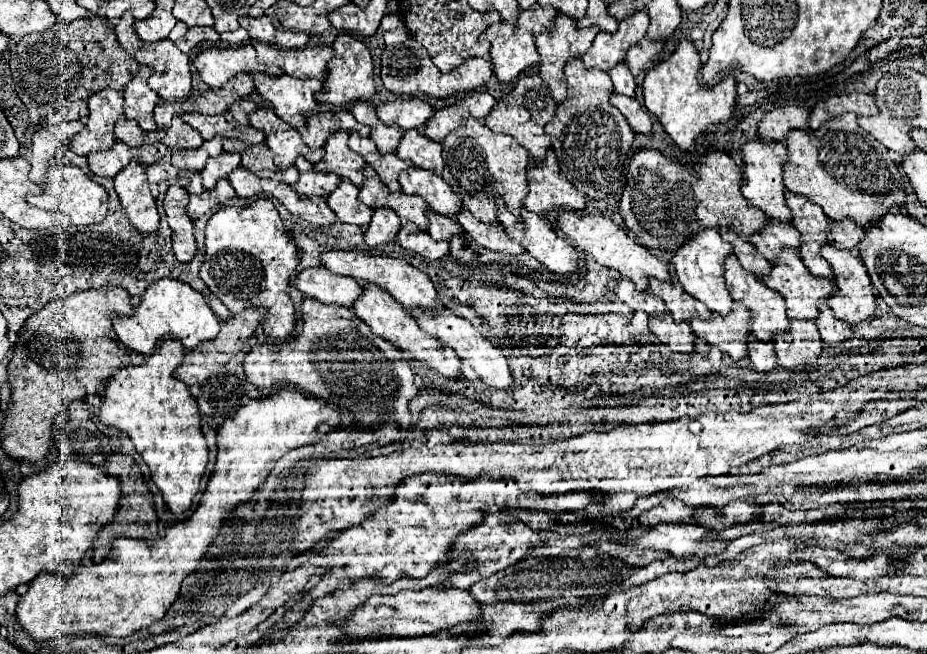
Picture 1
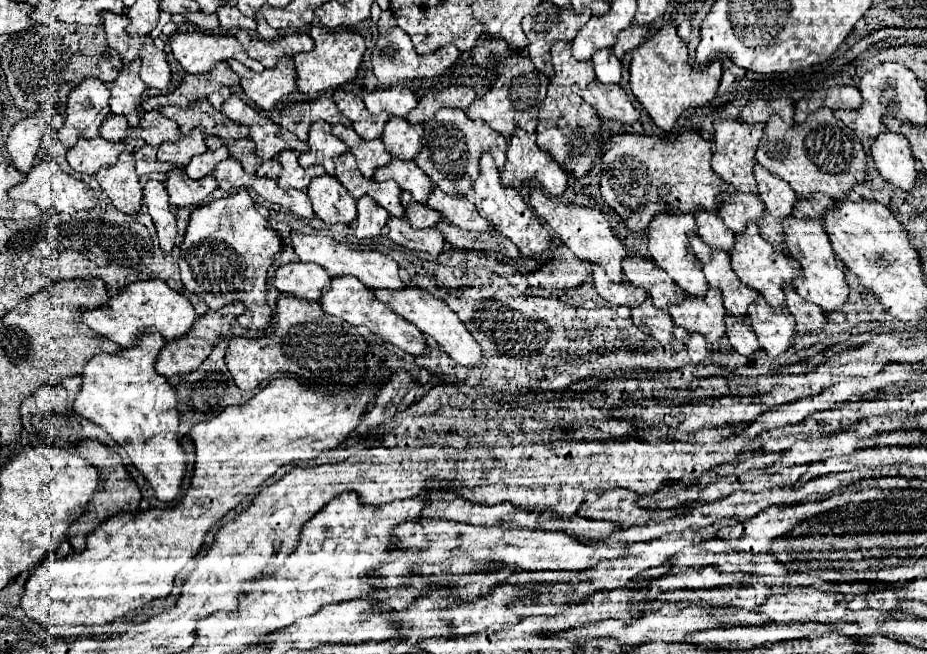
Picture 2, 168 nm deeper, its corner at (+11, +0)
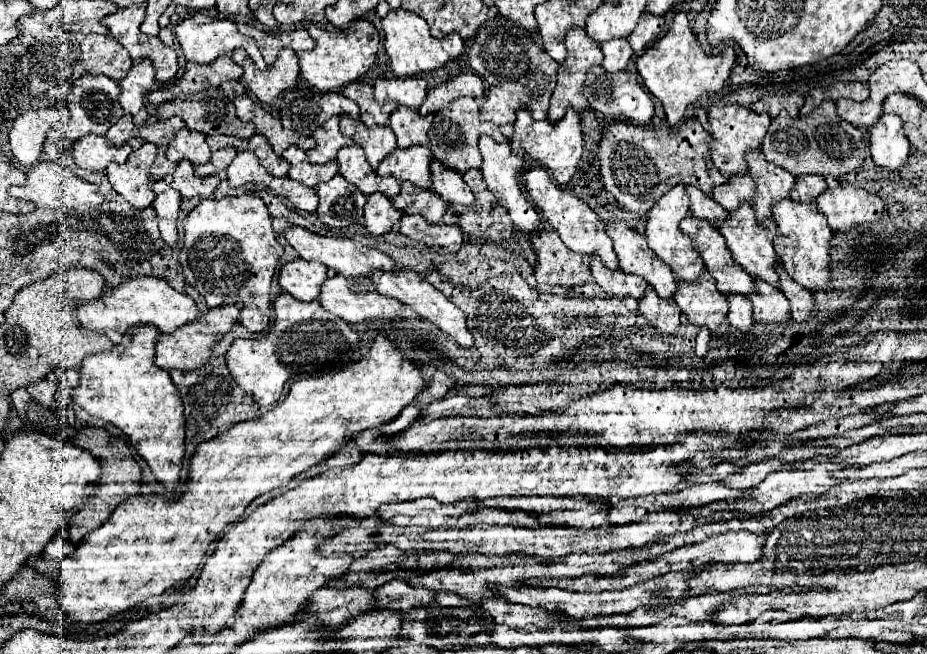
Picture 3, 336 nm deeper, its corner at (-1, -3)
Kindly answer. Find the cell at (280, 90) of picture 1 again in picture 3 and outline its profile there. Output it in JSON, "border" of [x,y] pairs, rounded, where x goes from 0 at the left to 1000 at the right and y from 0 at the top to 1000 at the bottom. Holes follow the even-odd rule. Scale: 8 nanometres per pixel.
{"border":[[[261,73],[250,80],[250,92],[263,104],[261,122],[283,159],[293,159],[306,138],[315,135],[321,125],[321,86],[313,73],[302,76],[296,101],[291,101],[289,107],[278,107]]]}

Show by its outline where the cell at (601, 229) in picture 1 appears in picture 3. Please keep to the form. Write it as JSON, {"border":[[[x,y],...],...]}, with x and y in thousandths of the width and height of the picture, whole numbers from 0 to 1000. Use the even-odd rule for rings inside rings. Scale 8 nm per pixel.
{"border":[[[576,254],[572,257],[567,266],[565,266],[565,284],[574,303],[574,309],[580,315],[580,321],[585,321],[585,330],[589,339],[595,343],[595,349],[604,358],[606,370],[628,388],[628,391],[641,391],[645,388],[649,394],[649,401],[658,410],[658,413],[667,413],[667,391],[660,379],[660,367],[658,361],[654,358],[654,349],[652,349],[652,339],[645,333],[645,327],[634,315],[630,312],[628,306],[624,306],[621,300],[615,300],[611,291],[602,287],[598,281],[598,275],[593,272],[593,266],[583,257],[583,254]]]}

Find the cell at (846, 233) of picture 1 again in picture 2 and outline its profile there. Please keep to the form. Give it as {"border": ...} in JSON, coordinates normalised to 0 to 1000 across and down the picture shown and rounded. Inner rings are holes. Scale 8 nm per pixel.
{"border":[[[878,298],[878,301],[861,301],[861,307],[857,310],[857,332],[876,332],[887,338],[887,329],[891,320],[895,320],[900,313],[900,304],[895,304],[893,298]]]}

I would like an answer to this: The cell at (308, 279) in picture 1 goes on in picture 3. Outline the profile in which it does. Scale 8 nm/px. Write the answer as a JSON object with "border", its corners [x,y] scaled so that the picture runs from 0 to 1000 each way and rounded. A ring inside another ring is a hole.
{"border":[[[326,394],[309,401],[302,413],[302,437],[321,459],[341,459],[347,434],[354,425],[354,410],[347,401],[330,401]]]}

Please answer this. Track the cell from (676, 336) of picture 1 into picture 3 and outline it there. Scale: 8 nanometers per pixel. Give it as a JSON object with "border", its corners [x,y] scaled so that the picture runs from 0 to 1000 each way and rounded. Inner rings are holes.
{"border":[[[703,440],[697,443],[697,453],[690,459],[690,480],[714,511],[727,514],[734,502],[734,474],[731,465],[723,465],[710,450],[706,450]]]}

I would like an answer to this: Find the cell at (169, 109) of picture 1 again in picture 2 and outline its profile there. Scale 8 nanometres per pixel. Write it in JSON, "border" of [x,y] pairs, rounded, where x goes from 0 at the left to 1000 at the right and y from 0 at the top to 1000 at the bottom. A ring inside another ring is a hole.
{"border":[[[233,96],[231,109],[224,109],[222,115],[205,115],[201,112],[194,133],[188,136],[181,145],[170,145],[175,148],[175,157],[170,164],[177,161],[194,161],[201,164],[207,151],[218,151],[224,148],[227,142],[235,139],[237,133],[252,133],[259,127],[259,118],[246,102],[246,96]]]}

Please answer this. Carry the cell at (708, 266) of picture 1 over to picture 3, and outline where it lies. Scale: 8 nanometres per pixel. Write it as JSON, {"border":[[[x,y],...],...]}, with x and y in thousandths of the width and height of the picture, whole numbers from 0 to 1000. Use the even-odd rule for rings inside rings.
{"border":[[[727,284],[718,300],[714,300],[706,318],[699,327],[699,339],[697,339],[697,367],[699,376],[725,410],[725,416],[729,419],[731,428],[738,431],[751,431],[757,425],[762,407],[755,394],[755,388],[749,382],[746,376],[746,364],[742,358],[738,358],[734,352],[734,339],[744,327],[744,303],[740,297],[738,284]]]}

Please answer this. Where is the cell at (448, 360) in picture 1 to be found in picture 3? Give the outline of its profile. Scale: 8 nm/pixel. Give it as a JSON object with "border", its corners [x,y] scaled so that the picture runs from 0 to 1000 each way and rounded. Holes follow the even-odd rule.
{"border":[[[360,419],[350,431],[343,462],[360,483],[384,495],[393,489],[403,489],[403,443],[391,443],[384,428]]]}

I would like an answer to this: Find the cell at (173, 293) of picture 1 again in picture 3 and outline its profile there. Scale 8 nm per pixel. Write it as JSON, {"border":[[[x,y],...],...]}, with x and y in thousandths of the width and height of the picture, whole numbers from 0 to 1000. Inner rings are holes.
{"border":[[[142,425],[140,431],[134,431],[134,437],[117,440],[106,459],[91,465],[84,474],[84,489],[91,502],[101,508],[123,505],[132,514],[153,495],[166,495],[175,511],[186,511],[194,498],[209,492],[214,483],[216,477],[203,450],[190,446],[181,431],[170,425]]]}

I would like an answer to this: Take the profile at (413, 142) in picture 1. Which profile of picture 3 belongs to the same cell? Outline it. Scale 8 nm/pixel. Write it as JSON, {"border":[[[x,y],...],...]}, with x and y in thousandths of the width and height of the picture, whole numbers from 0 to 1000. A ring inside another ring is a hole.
{"border":[[[431,162],[421,177],[421,196],[427,205],[429,226],[438,229],[442,223],[460,223],[462,220],[462,199],[466,190],[466,177],[455,180],[449,168]]]}

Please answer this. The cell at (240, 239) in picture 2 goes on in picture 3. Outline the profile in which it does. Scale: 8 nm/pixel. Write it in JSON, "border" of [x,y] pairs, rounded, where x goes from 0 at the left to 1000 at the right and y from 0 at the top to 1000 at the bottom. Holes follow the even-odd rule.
{"border":[[[263,297],[263,300],[248,300],[239,306],[218,306],[198,336],[198,373],[192,391],[192,401],[198,410],[198,425],[205,437],[209,437],[222,459],[224,471],[242,468],[261,462],[261,480],[259,492],[270,508],[283,508],[291,495],[291,437],[293,425],[298,419],[298,407],[302,398],[302,385],[306,379],[302,376],[300,364],[293,352],[293,330],[283,309],[283,303]]]}

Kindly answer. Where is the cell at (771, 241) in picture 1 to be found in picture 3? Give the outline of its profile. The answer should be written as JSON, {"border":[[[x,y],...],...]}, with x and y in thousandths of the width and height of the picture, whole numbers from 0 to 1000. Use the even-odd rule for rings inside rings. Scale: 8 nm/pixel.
{"border":[[[809,269],[787,272],[785,281],[770,287],[770,306],[785,324],[794,324],[800,309],[811,309],[816,300],[816,281]]]}

